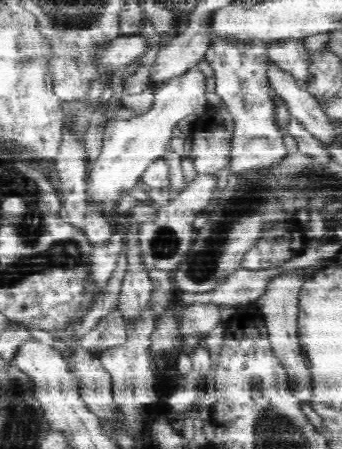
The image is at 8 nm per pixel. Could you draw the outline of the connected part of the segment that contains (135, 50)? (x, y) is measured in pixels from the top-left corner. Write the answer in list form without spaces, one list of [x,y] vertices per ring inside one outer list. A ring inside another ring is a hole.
[[[140,34],[138,35],[121,35],[114,42],[104,46],[104,52],[101,56],[101,72],[111,73],[116,68],[122,70],[134,62],[136,58],[141,57],[145,50],[145,42]]]

